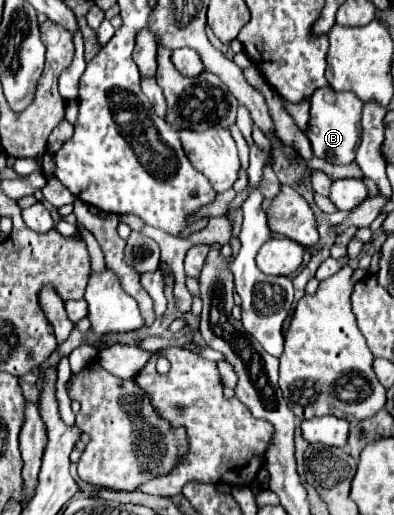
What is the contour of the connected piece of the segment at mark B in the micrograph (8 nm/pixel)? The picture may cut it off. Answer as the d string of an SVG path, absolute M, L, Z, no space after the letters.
M329 85L315 91L315 95L311 97L309 129L305 131L305 135L313 145L315 157L325 159L333 165L347 165L355 161L359 129L361 129L361 109L363 109L363 103L355 99L355 95L351 93L337 93Z

